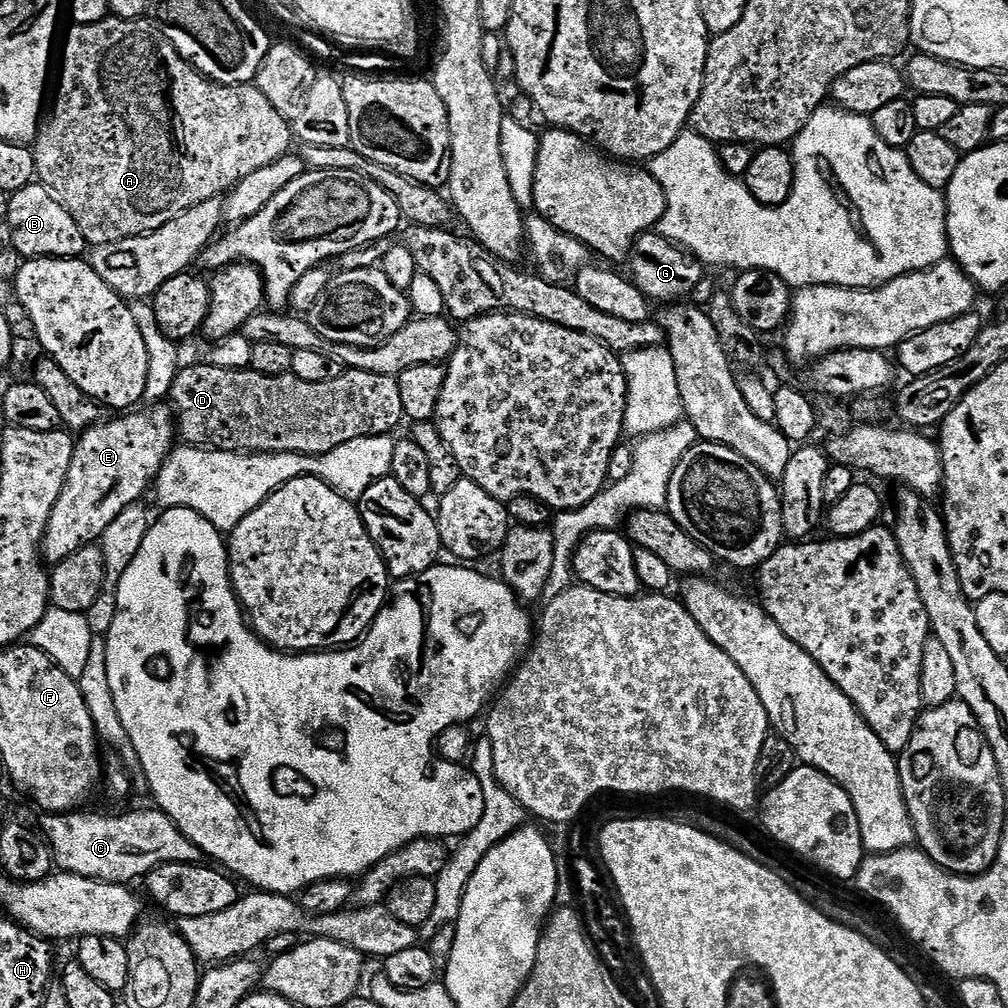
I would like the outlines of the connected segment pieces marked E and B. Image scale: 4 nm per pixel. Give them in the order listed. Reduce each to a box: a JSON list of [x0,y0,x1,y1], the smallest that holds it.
[[41,406,178,565],[8,182,86,260]]

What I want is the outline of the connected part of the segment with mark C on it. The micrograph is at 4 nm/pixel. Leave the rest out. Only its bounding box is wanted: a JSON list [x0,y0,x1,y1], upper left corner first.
[38,806,201,885]

